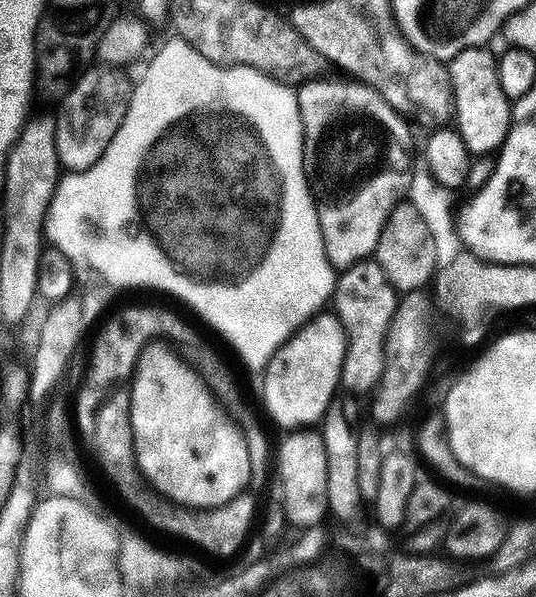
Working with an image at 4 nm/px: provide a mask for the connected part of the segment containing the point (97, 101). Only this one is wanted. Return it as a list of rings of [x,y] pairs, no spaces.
[[[90,66],[74,78],[60,100],[61,108],[55,112],[55,149],[66,172],[91,169],[91,165],[103,157],[107,145],[111,145],[111,137],[119,133],[119,125],[123,125],[131,94],[131,79],[125,74],[124,70],[116,67]]]

